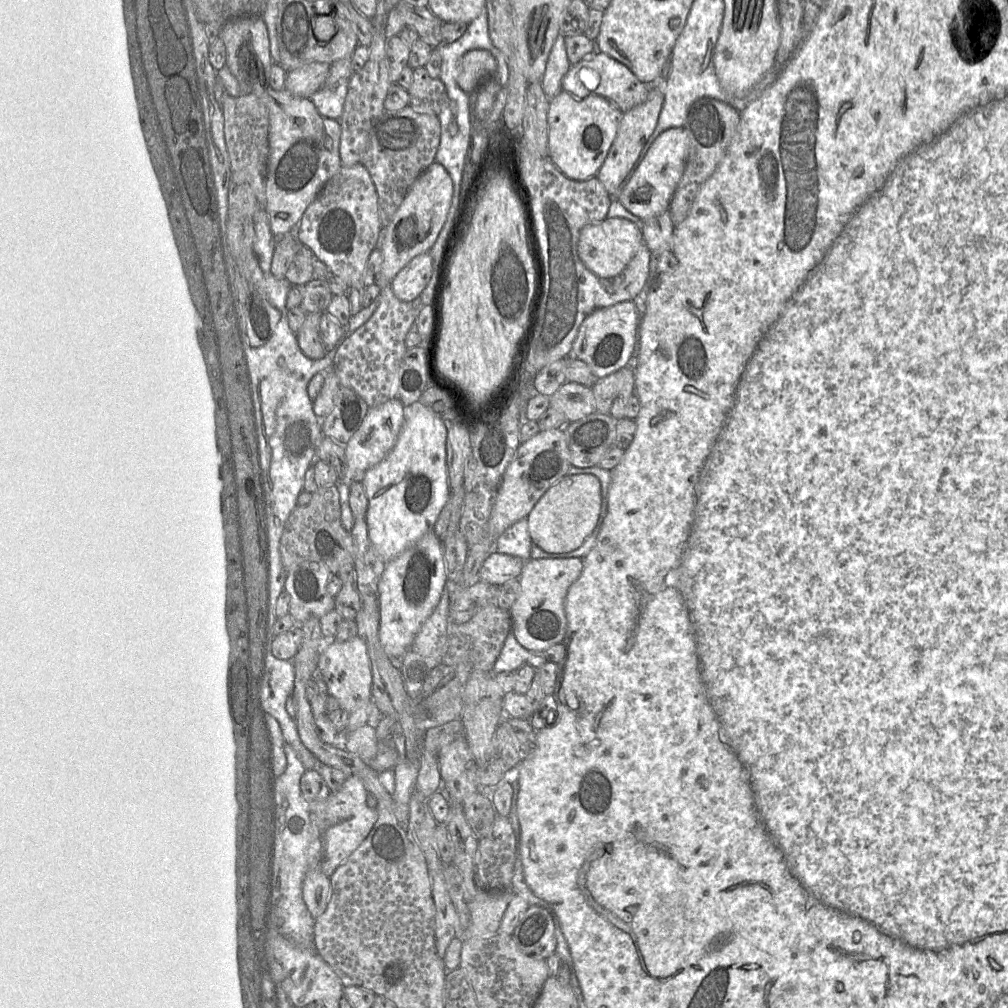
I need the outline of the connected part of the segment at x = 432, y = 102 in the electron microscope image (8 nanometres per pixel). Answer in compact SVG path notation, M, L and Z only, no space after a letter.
M424 67L413 69L413 81L408 92L410 105L418 112L438 116L448 107L445 85L439 78L432 78Z

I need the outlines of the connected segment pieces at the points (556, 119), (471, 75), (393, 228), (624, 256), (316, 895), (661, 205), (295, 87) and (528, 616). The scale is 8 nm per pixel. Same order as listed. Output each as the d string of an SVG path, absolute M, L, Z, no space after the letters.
M561 90L549 101L548 153L557 169L572 180L596 176L616 137L623 116L612 102L598 95L577 99Z
M470 50L458 63L457 84L467 94L474 93L478 86L495 74L497 63L485 50Z
M434 161L408 189L403 202L386 227L382 245L383 286L391 284L395 276L414 257L429 253L446 221L451 205L453 184L445 167Z
M605 218L585 225L579 232L577 252L585 267L601 278L619 274L642 244L640 224L625 218Z
M312 866L307 871L303 885L303 900L314 919L317 919L327 908L332 893L329 877Z
M685 127L670 128L662 132L619 194L620 203L640 220L668 212L673 194L684 173L687 156L688 136Z
M311 62L287 72L285 88L292 94L310 98L325 84L331 65L325 62Z
M579 557L540 558L525 561L519 576L520 594L509 610L511 632L528 651L546 651L563 643L566 635L566 597L584 568Z

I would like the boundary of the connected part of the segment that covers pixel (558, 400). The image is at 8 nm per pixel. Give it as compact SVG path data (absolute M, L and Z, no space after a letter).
M569 381L550 396L550 406L561 411L567 423L575 422L596 412L592 387Z

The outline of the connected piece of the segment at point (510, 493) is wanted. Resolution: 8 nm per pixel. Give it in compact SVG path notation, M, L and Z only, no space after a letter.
M564 428L538 432L529 440L520 443L513 459L507 466L495 504L488 521L484 539L471 546L463 569L462 584L456 589L464 589L479 581L479 572L486 558L496 551L499 536L515 522L526 518L542 495L563 476L572 466L569 461L567 434Z

